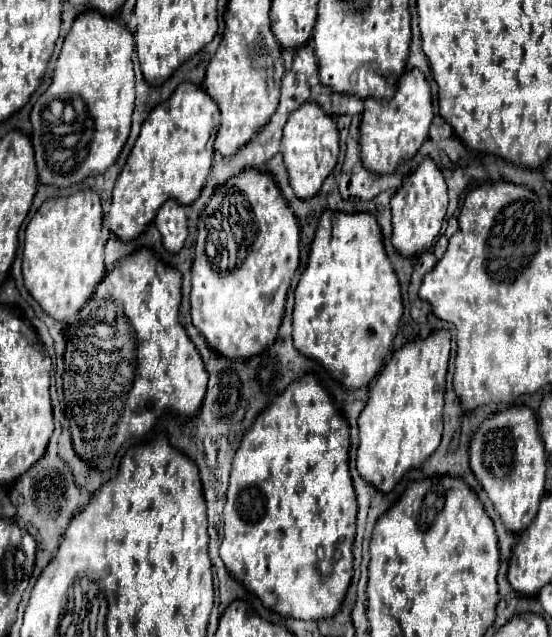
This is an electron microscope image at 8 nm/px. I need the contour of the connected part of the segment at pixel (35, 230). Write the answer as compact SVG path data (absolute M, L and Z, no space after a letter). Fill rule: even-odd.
M94 190L46 200L26 228L24 286L40 308L58 322L68 322L90 300L106 274L100 196Z

